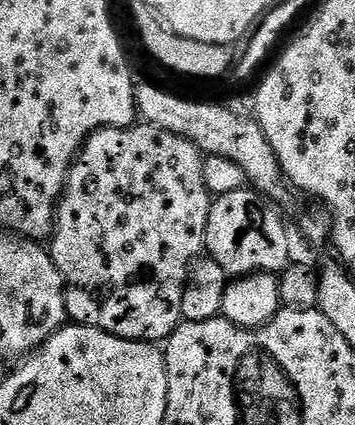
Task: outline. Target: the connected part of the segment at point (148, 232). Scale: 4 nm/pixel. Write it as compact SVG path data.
M145 122L135 123L133 128L102 128L92 133L78 151L78 156L70 168L66 188L62 192L62 197L58 199L58 210L54 214L54 234L48 241L48 251L66 286L67 317L75 324L104 330L116 338L145 340L153 345L169 340L179 324L183 323L182 303L190 268L195 260L206 252L206 231L211 203L212 197L204 182L204 154L192 142L188 142L188 138L172 134L168 130L160 130Z

